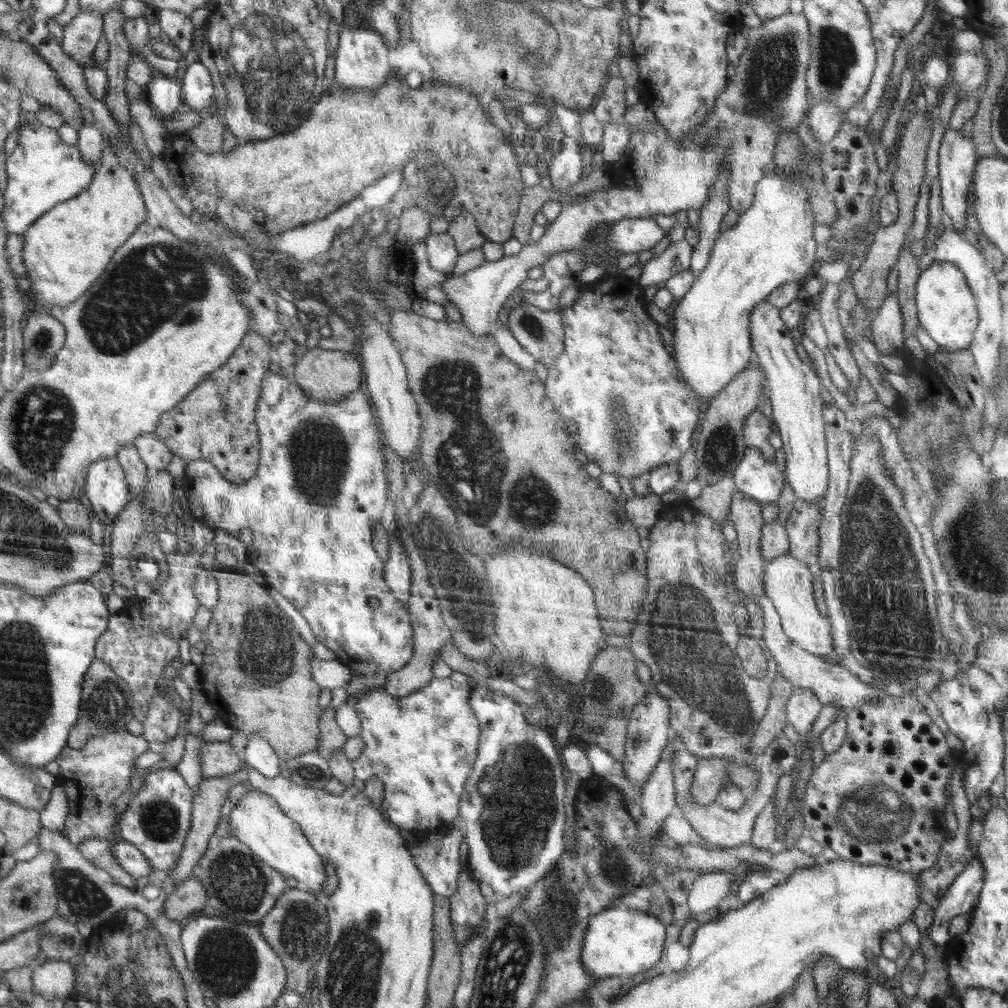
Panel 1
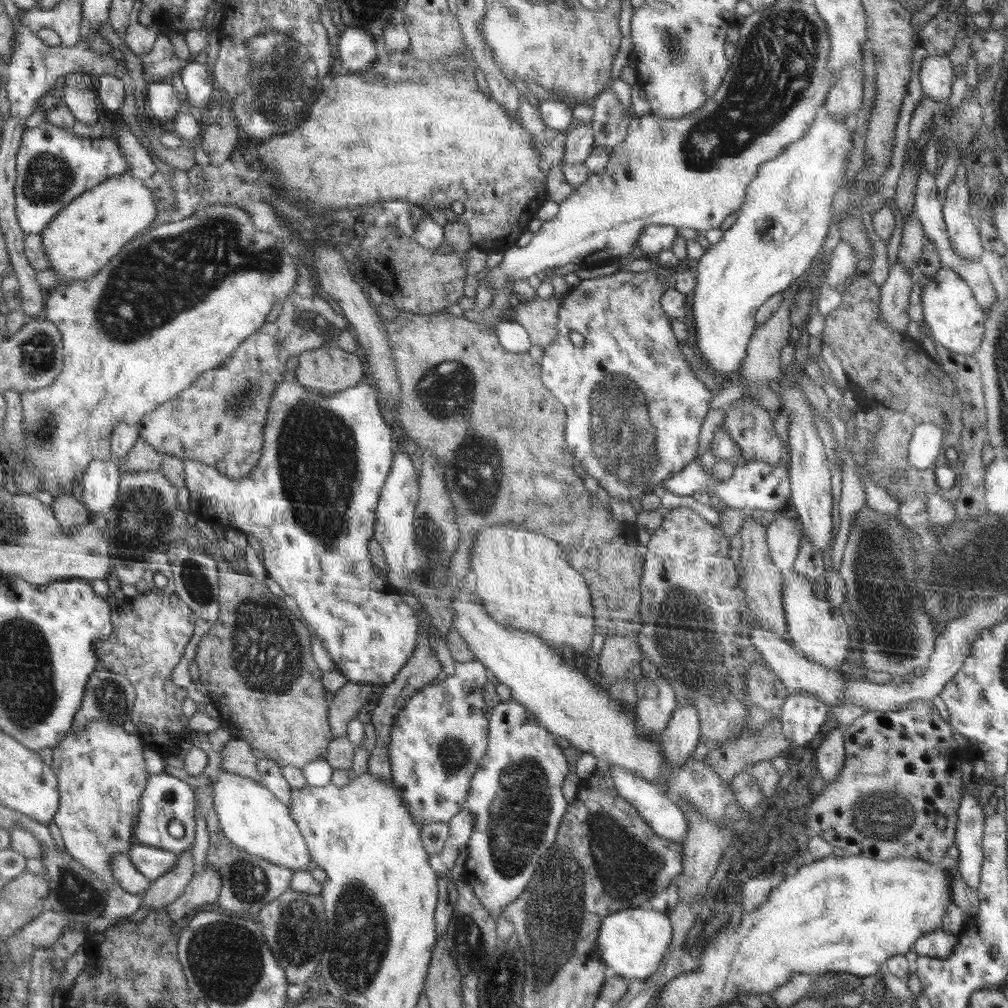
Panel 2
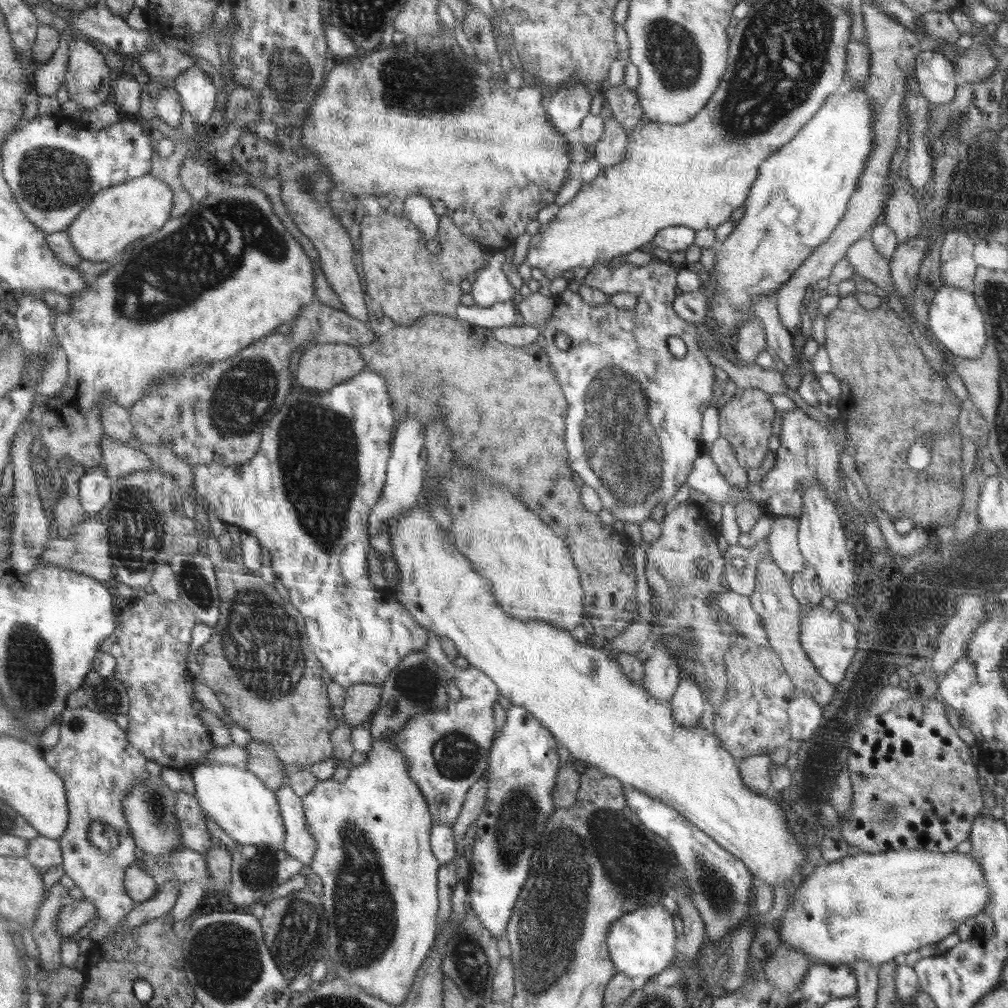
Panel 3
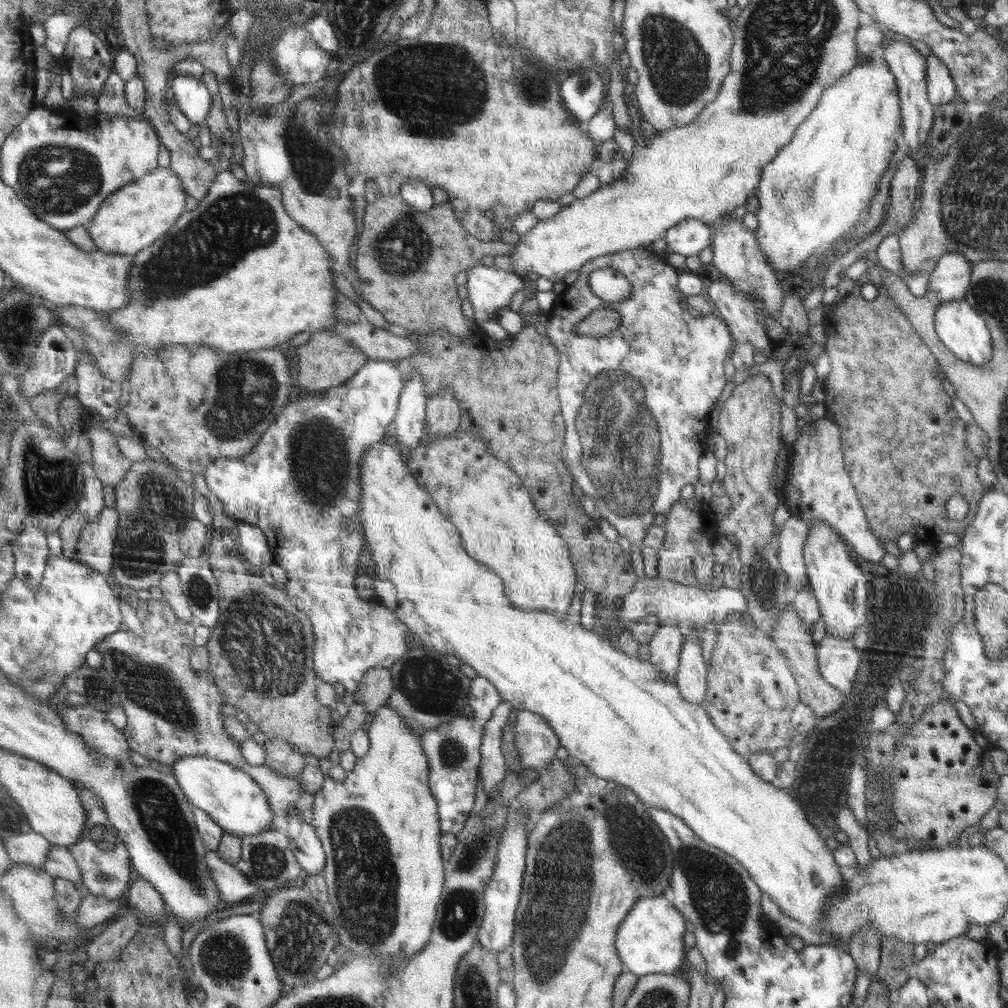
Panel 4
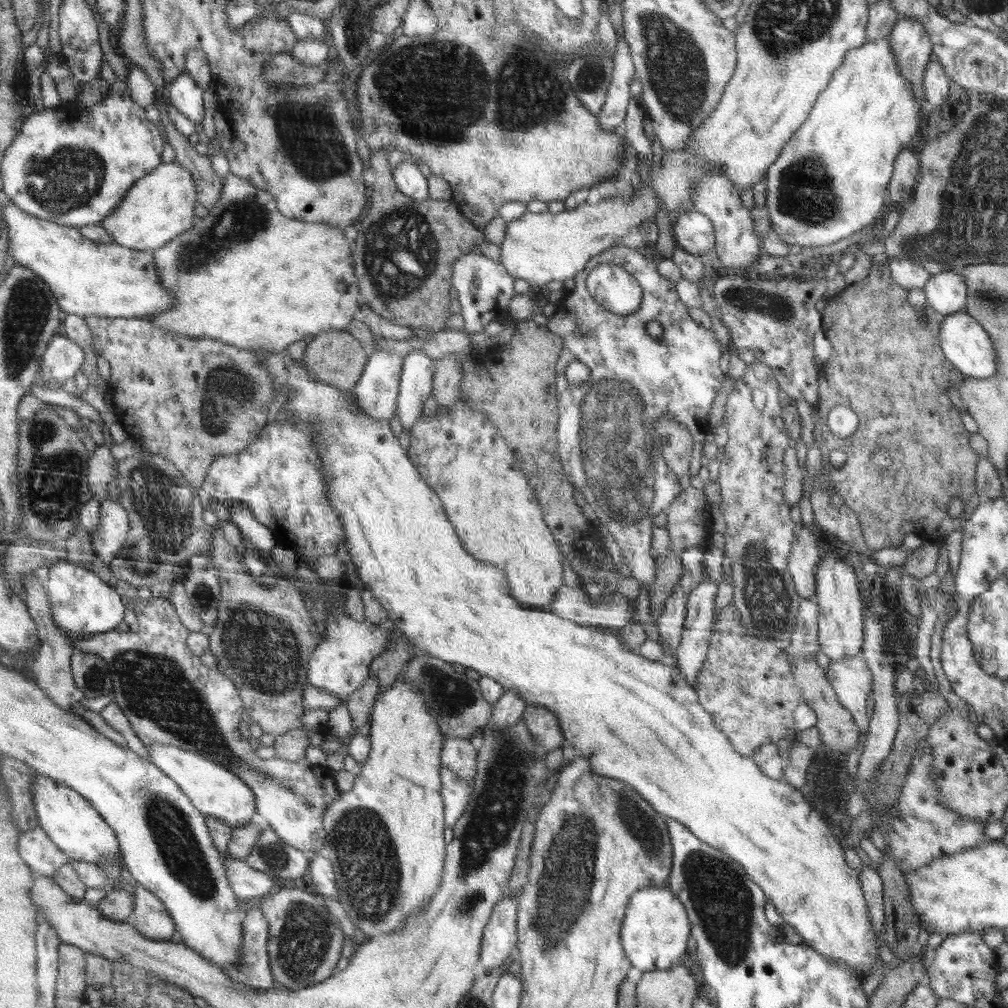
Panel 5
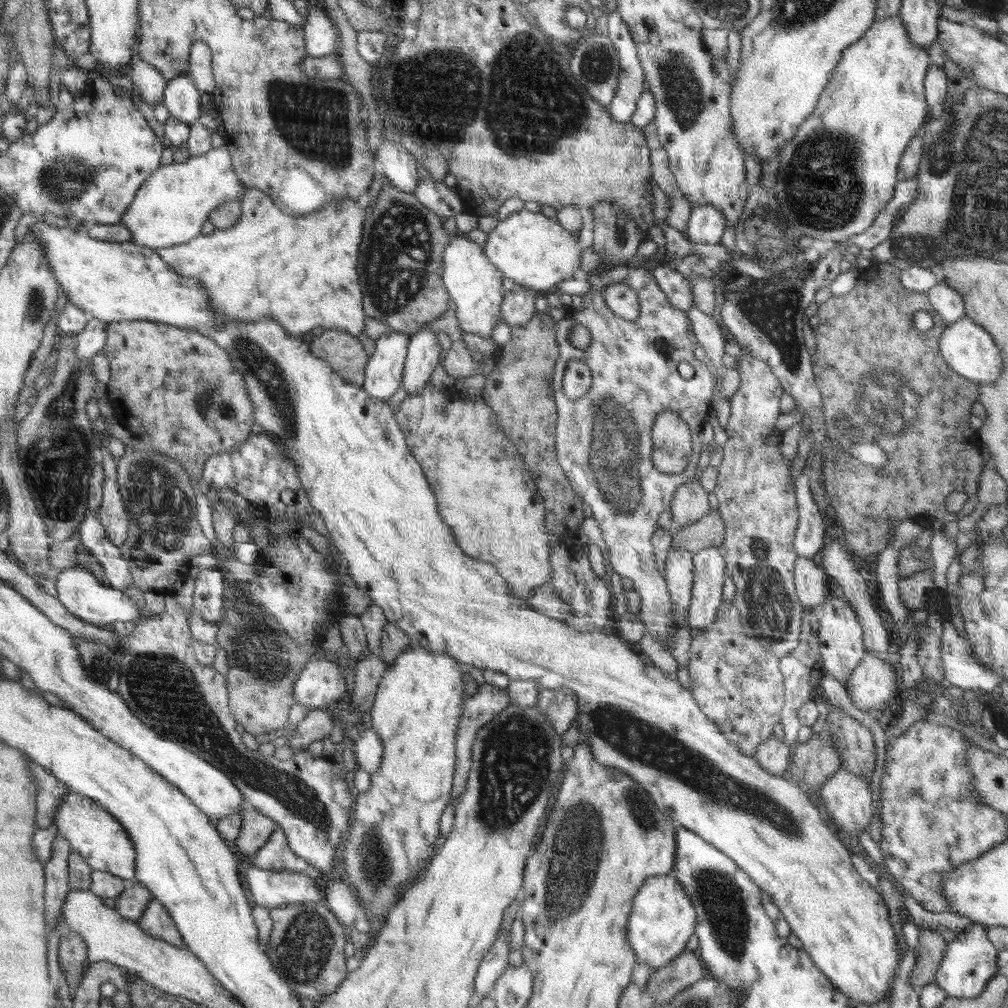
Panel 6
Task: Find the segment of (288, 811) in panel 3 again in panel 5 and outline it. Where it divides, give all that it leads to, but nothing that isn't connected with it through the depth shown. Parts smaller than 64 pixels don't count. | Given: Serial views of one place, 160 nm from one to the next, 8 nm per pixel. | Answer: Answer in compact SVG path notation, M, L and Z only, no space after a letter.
M314 851L308 857L309 863L306 880L314 884L318 894L338 900L336 876L334 875L334 867L330 860L318 851Z

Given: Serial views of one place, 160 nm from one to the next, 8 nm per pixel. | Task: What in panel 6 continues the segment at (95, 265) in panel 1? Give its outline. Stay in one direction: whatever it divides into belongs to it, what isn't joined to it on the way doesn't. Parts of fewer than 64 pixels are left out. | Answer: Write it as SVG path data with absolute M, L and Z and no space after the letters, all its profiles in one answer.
M226 147L212 148L186 162L162 166L148 178L122 213L119 223L131 234L131 241L152 249L182 244L200 235L209 214L230 201L241 204L246 187L233 170L232 156Z

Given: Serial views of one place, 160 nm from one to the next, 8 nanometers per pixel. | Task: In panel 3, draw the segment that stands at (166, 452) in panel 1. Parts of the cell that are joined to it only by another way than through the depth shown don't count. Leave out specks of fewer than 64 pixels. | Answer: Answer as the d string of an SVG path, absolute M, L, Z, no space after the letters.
M103 436L101 446L101 465L112 482L138 470L149 470L153 464L138 447L120 443L109 436Z

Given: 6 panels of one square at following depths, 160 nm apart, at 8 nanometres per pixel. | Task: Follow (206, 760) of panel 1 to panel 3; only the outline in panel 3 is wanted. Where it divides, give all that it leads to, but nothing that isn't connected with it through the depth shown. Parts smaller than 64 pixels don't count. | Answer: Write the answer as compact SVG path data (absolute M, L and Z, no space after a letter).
M252 741L244 748L246 748L249 754L249 759L243 767L249 771L253 771L270 790L276 792L285 779L285 763L278 760L274 751L263 743Z

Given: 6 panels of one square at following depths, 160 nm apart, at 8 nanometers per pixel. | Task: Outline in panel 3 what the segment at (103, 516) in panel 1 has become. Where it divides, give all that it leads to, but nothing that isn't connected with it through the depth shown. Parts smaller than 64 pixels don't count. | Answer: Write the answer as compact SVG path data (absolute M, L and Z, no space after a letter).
M102 465L80 475L78 499L89 518L97 517L100 510L110 502L111 483Z

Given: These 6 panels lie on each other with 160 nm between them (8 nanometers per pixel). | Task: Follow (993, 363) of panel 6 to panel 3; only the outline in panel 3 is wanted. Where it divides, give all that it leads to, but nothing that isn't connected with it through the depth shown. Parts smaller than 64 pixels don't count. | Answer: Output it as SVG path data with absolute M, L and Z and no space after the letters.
M942 284L932 299L928 320L933 336L961 361L982 354L987 341L985 322L974 295L967 289Z

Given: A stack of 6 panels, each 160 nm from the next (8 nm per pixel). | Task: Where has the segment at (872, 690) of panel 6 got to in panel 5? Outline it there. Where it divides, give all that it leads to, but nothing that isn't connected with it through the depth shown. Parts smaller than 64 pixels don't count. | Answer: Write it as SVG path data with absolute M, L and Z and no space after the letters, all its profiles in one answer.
M861 655L842 657L829 662L825 678L838 697L838 702L850 712L859 726L859 734L869 730L866 698L872 693L873 675Z

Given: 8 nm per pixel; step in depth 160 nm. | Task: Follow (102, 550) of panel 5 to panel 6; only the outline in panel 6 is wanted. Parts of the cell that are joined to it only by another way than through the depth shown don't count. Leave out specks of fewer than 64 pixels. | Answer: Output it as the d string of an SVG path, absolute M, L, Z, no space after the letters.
M106 479L103 484L103 501L97 508L97 515L104 525L107 537L118 547L125 544L129 520L117 481Z

